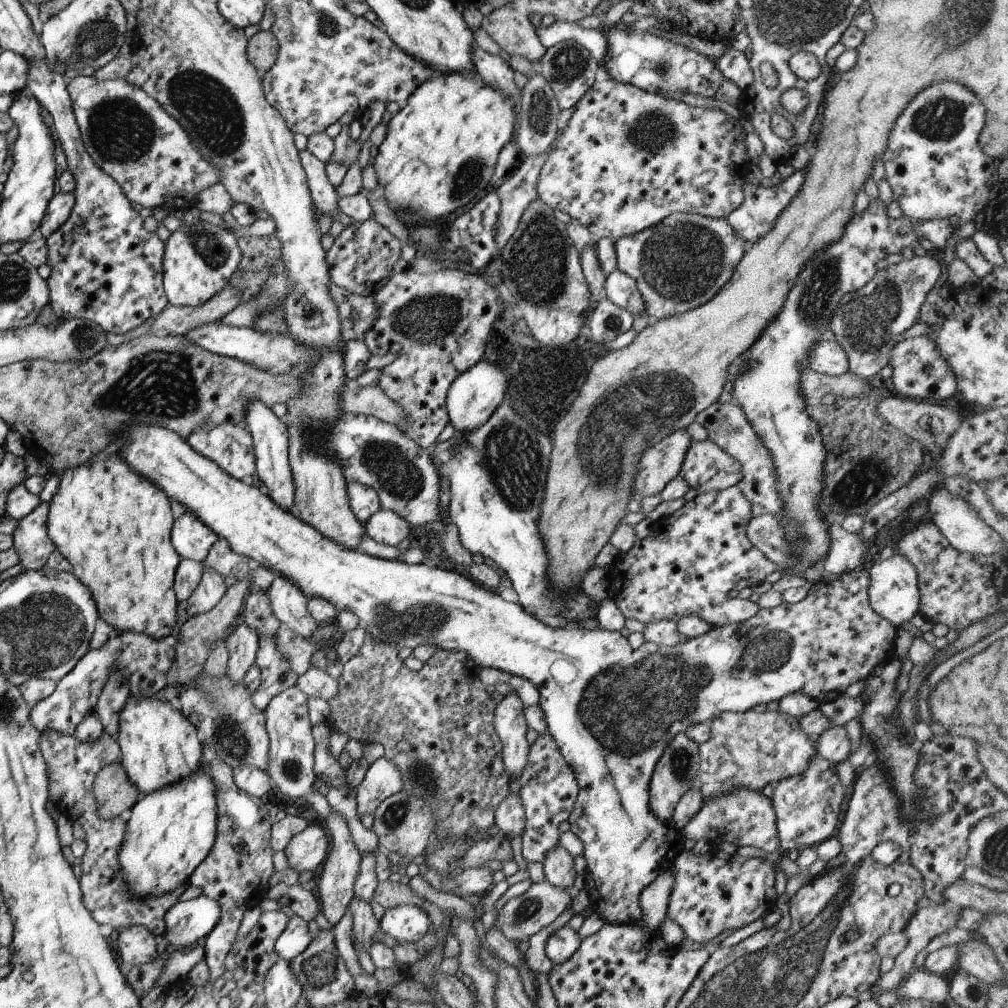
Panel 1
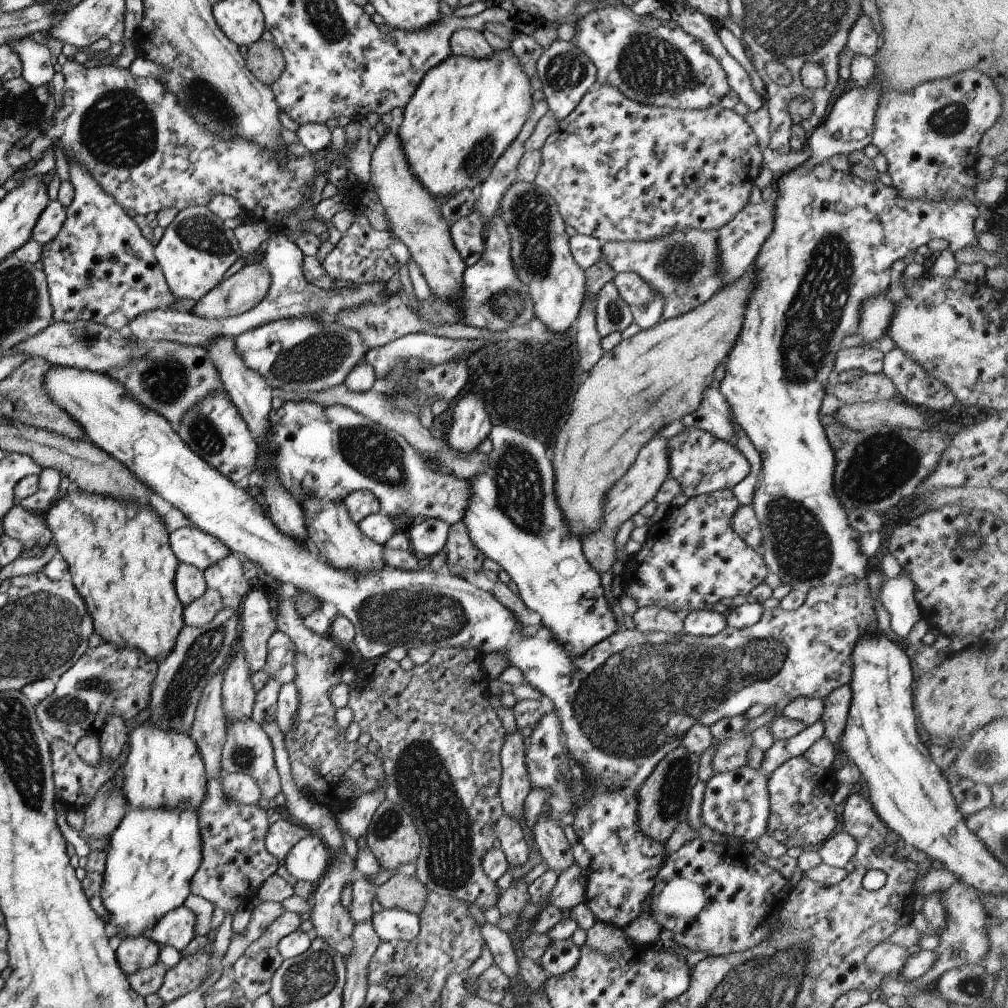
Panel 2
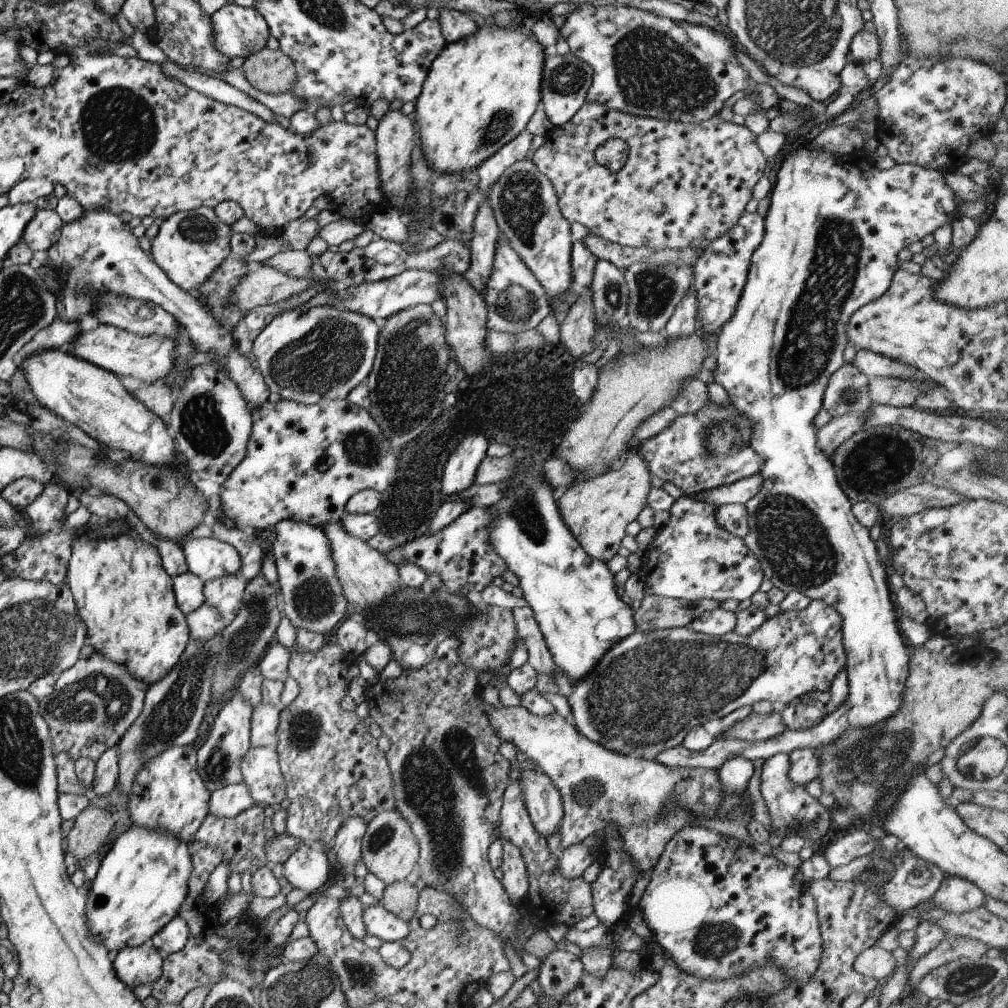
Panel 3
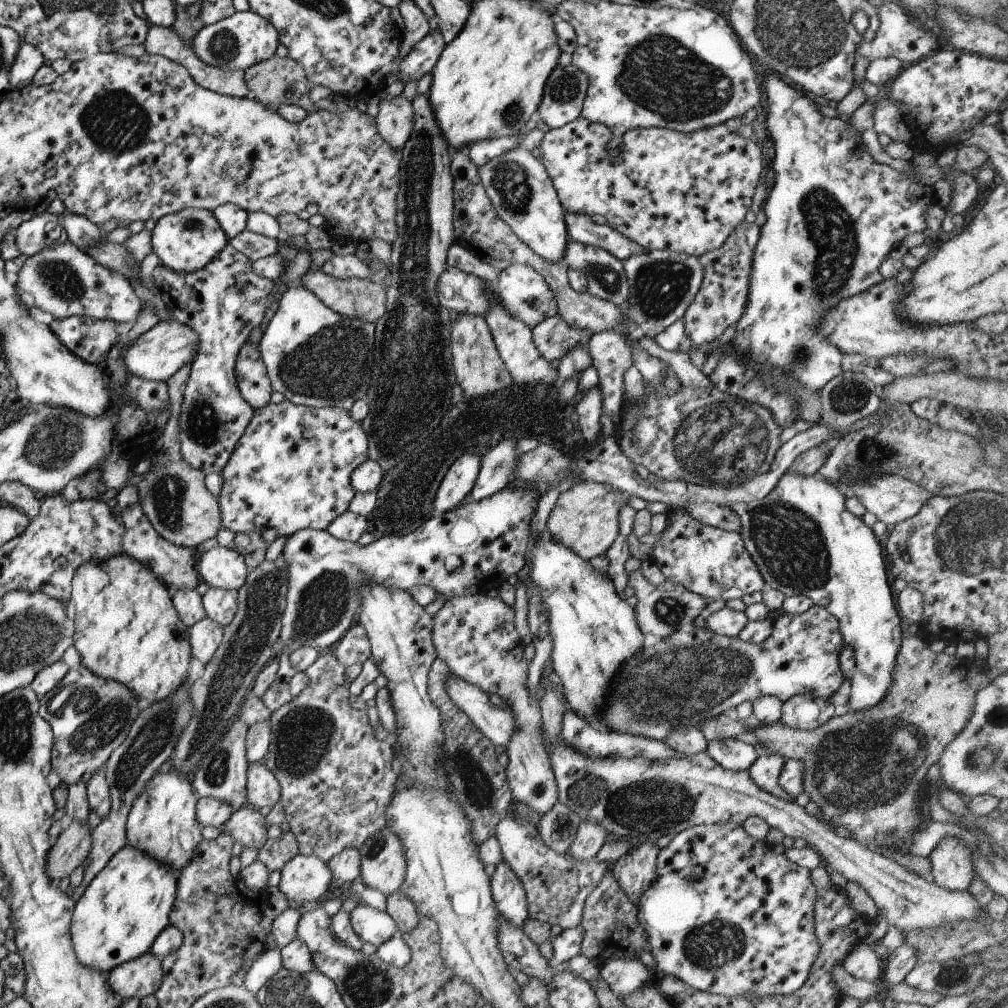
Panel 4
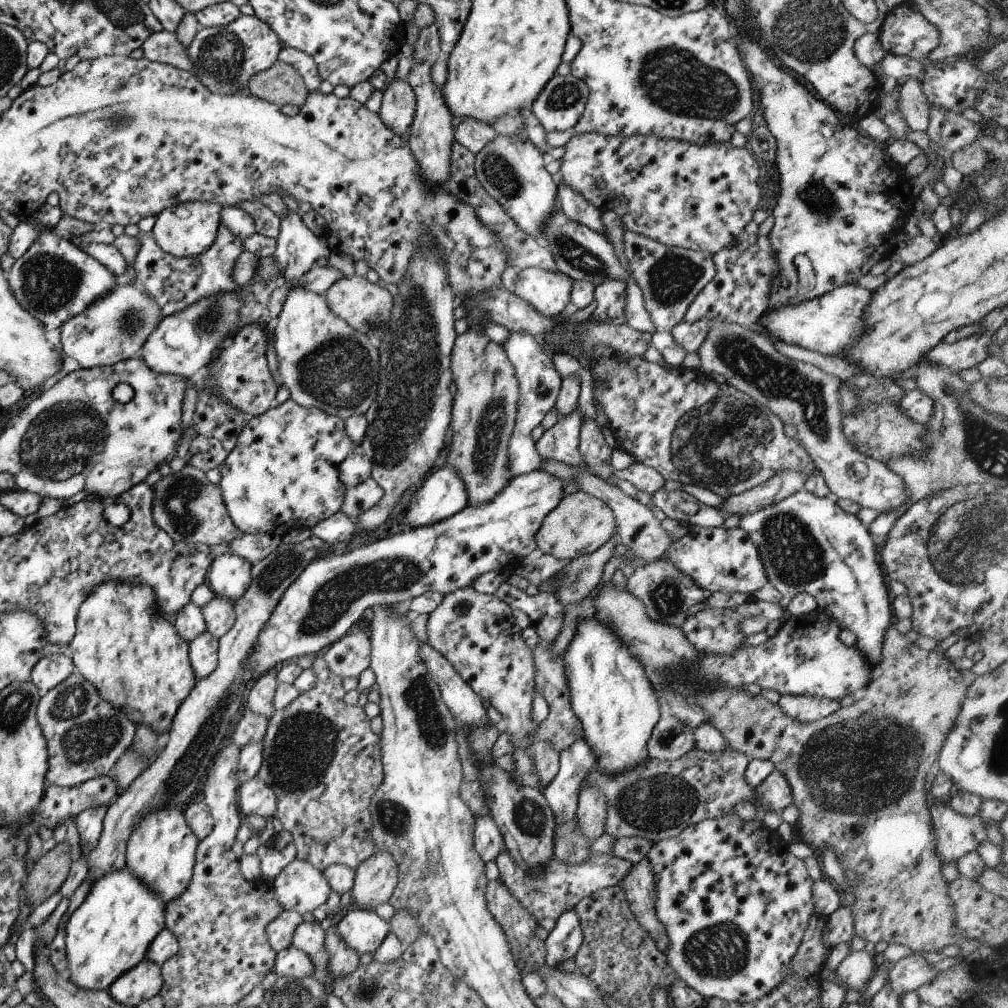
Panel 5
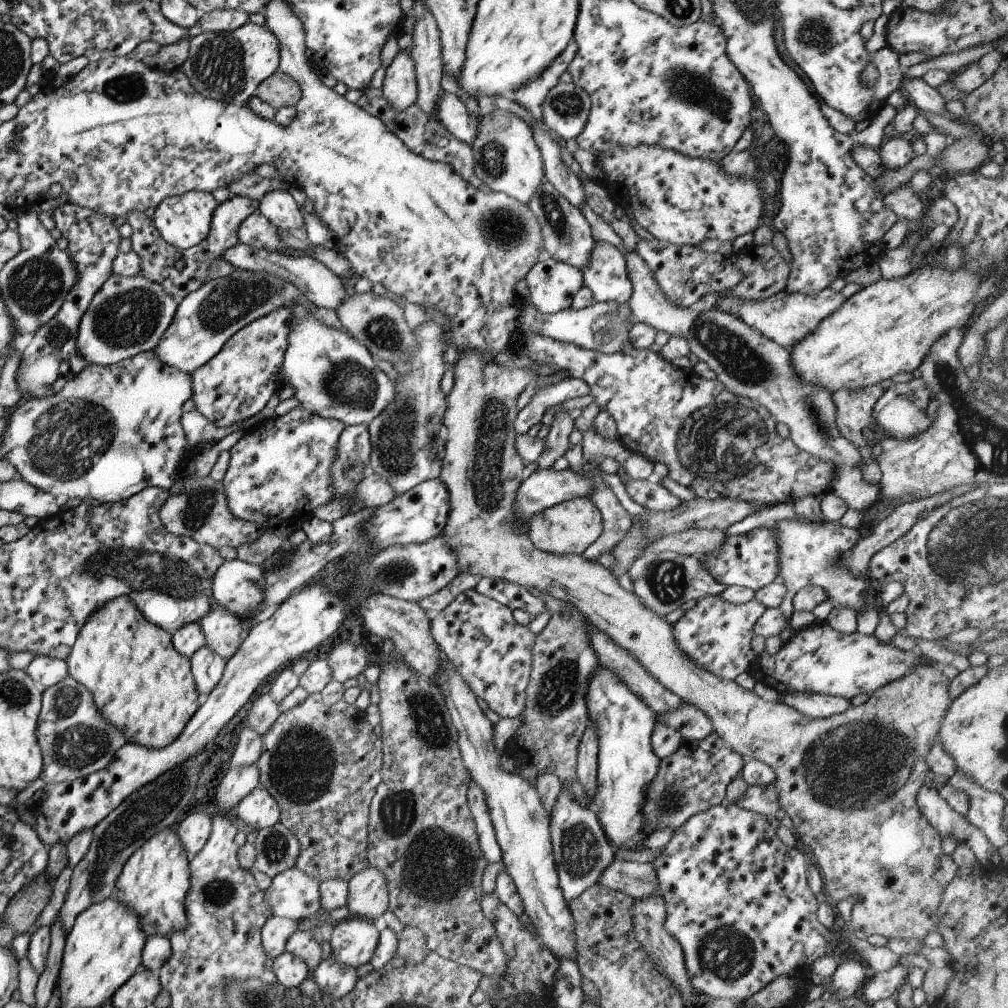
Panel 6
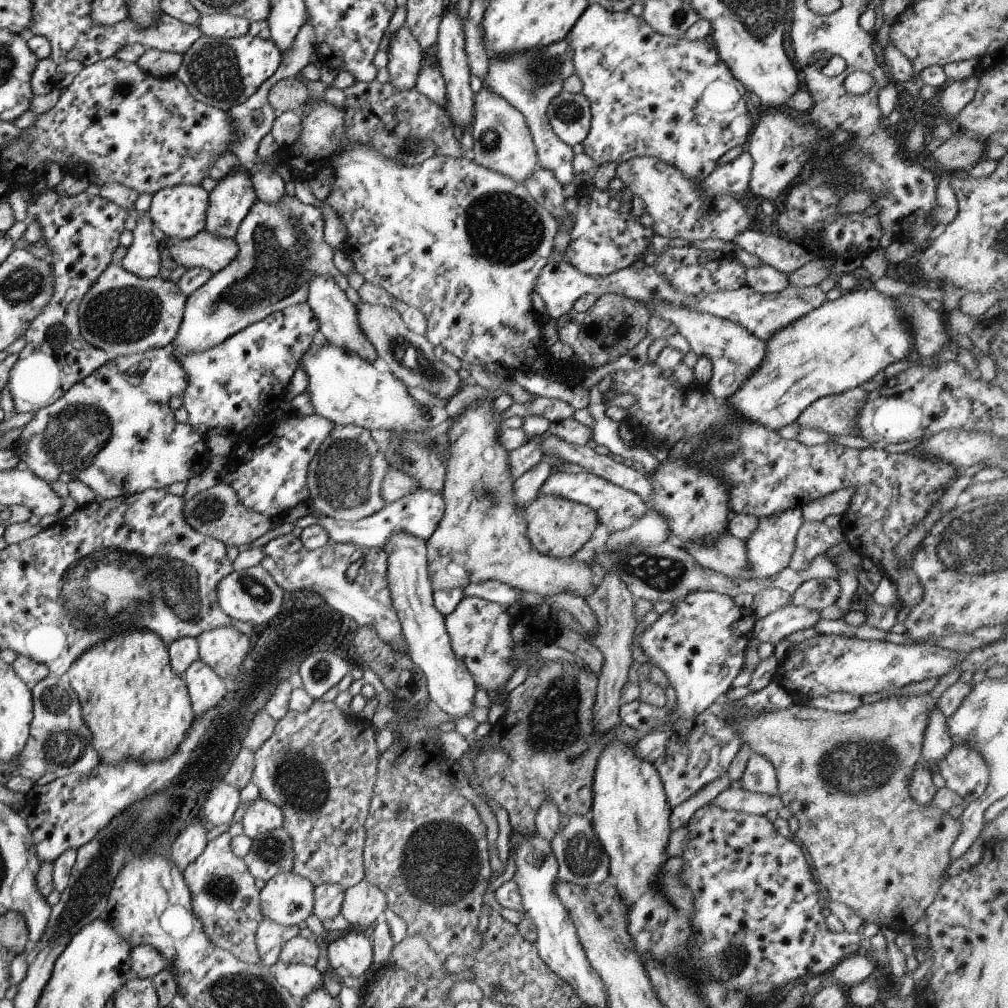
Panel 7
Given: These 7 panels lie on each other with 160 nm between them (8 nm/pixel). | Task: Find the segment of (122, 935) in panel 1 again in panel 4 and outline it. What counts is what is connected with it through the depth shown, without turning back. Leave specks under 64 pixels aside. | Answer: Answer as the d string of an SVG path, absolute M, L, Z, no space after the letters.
M150 952L112 968L105 975L109 990L121 1001L153 995L161 984L160 960Z

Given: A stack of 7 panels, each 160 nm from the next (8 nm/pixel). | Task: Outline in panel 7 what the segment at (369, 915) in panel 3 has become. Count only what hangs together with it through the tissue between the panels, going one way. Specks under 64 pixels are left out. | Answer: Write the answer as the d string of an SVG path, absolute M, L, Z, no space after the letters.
M357 932L332 936L325 952L329 968L339 979L365 975L372 963L370 940Z

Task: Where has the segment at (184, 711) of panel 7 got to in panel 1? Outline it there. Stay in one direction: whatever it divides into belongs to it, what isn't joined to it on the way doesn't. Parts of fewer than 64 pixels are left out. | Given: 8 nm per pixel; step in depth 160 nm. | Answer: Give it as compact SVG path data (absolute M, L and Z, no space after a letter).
M113 454L106 460L100 460L89 464L87 467L78 466L67 469L59 478L57 492L48 502L48 513L46 516L46 535L52 540L52 545L60 552L60 555L71 564L71 572L75 578L86 586L93 598L98 617L118 631L129 631L134 633L146 634L149 638L156 641L170 640L171 630L176 628L176 604L172 582L174 572L177 568L180 556L173 550L170 543L170 528L174 518L170 509L168 496L151 481L133 472L127 463L117 454Z

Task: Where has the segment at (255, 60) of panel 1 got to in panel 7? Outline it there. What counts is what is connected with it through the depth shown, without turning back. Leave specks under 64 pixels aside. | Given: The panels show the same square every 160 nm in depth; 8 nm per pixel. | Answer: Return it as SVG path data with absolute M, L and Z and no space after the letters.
M285 77L268 90L268 103L278 115L285 111L299 111L308 100L308 90L301 79Z

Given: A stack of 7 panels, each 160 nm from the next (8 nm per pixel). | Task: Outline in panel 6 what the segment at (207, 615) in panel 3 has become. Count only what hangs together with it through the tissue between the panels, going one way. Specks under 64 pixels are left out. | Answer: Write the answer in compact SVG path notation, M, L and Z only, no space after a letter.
M205 646L196 650L188 659L197 694L209 694L221 680L226 662Z

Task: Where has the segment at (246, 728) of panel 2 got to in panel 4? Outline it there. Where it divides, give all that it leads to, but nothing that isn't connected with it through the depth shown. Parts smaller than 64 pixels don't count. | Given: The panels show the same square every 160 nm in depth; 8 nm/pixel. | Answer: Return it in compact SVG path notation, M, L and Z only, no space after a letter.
M264 762L248 764L246 770L246 802L253 809L271 808L277 804L280 788L277 779Z

